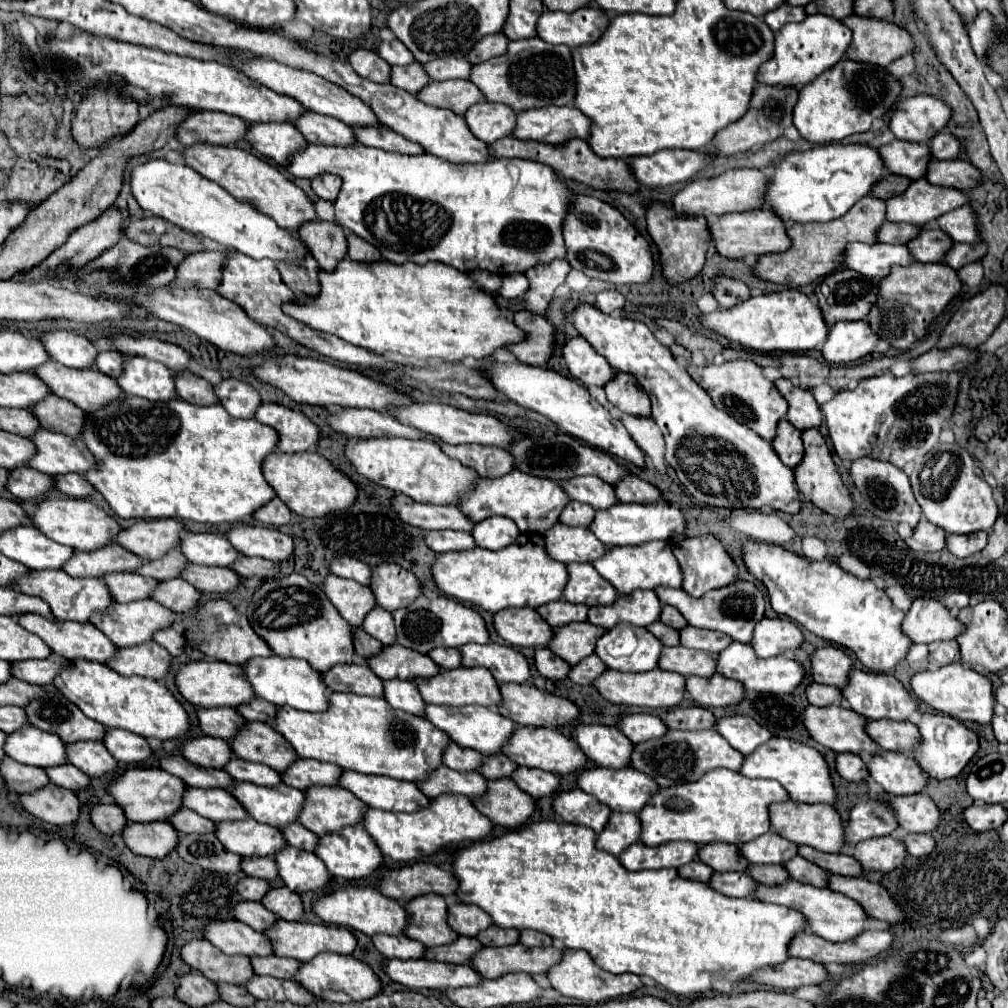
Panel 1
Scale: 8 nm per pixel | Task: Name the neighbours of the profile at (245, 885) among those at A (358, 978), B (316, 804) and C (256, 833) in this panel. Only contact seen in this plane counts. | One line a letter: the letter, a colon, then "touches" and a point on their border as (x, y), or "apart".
A: apart
B: apart
C: apart

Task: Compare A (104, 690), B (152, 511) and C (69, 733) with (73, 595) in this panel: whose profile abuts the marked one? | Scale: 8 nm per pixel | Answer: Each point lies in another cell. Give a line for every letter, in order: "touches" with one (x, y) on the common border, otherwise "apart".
A: apart
B: apart
C: apart

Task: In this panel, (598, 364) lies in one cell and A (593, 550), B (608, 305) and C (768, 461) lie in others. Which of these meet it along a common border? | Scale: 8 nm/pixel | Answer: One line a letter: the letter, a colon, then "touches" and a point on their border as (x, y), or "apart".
A: apart
B: apart
C: touches (599, 352)

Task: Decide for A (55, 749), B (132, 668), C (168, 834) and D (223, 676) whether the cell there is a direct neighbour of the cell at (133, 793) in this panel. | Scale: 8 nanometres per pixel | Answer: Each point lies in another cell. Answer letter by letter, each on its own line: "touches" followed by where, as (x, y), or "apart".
A: apart
B: apart
C: touches (147, 822)
D: apart

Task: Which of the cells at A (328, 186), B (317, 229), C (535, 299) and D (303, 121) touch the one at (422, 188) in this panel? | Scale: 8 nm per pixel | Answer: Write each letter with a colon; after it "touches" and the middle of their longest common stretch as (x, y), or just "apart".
A: touches (334, 175)
B: touches (340, 226)
C: touches (544, 263)
D: touches (331, 143)

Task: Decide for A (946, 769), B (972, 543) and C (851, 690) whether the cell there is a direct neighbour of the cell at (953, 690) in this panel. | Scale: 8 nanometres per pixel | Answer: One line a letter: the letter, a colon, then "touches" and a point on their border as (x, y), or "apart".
A: touches (950, 716)
B: apart
C: touches (914, 696)

